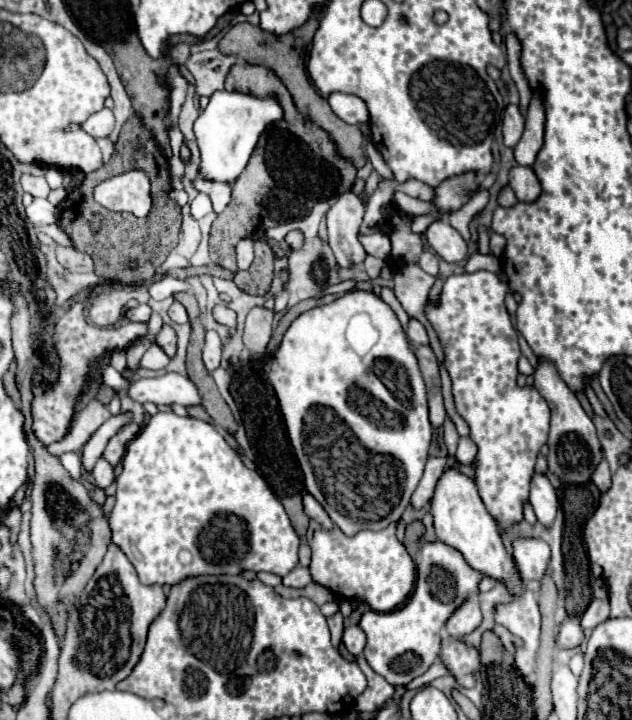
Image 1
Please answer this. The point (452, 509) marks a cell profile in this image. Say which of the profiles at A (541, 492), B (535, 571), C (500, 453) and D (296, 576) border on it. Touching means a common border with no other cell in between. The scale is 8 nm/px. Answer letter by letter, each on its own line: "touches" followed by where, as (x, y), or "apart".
A: apart
B: touches (517, 569)
C: touches (485, 506)
D: apart

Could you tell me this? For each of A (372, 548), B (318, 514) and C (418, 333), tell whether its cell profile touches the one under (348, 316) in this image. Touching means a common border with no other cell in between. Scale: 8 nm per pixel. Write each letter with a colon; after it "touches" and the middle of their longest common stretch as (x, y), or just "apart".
A: touches (363, 529)
B: touches (322, 507)
C: touches (408, 337)

